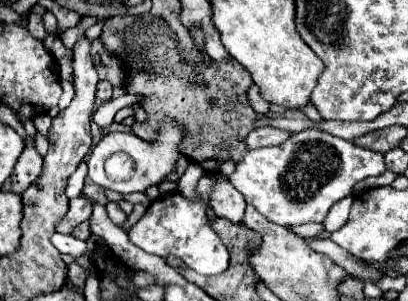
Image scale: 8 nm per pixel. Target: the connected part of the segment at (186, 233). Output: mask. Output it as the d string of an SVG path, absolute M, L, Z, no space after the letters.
M204 175L198 181L198 195L204 199L204 203L188 201L180 193L158 197L156 201L152 201L152 205L146 209L142 219L130 229L132 243L138 245L142 251L158 257L168 257L170 253L202 275L218 275L220 271L224 271L228 267L228 251L222 239L210 229L206 217L210 187L212 187L212 179Z

